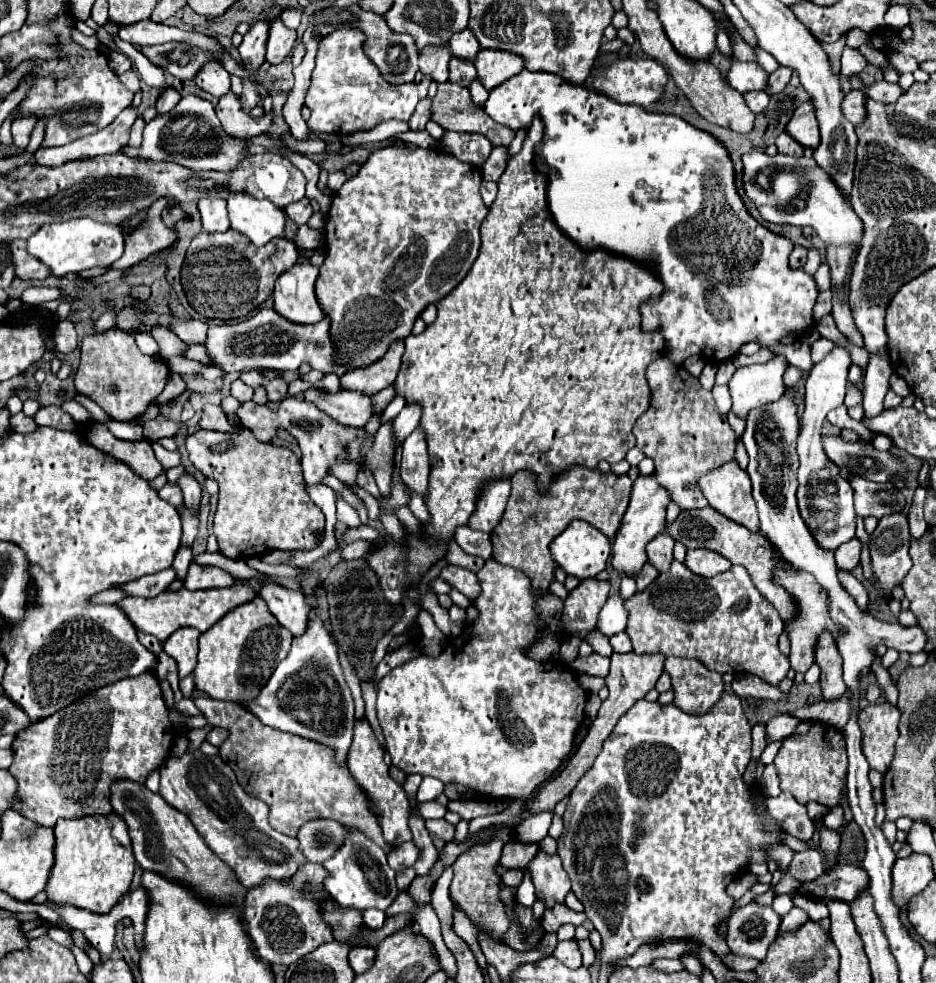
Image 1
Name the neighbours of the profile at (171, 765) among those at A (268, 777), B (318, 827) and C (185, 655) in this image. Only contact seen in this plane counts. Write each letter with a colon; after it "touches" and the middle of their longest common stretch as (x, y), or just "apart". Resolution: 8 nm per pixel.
A: touches (256, 798)
B: touches (299, 850)
C: apart

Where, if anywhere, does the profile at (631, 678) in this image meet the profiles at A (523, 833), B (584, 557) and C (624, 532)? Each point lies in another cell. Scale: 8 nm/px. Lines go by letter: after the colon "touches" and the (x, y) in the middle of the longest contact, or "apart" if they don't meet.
A: touches (540, 811)
B: apart
C: apart

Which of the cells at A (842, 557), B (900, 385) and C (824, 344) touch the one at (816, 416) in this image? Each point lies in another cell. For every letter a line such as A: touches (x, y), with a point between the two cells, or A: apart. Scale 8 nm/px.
A: touches (844, 542)
B: apart
C: touches (826, 355)

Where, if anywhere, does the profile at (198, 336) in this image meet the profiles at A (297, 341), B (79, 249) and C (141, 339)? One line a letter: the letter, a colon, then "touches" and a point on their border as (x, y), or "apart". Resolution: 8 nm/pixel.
A: touches (206, 335)
B: apart
C: apart

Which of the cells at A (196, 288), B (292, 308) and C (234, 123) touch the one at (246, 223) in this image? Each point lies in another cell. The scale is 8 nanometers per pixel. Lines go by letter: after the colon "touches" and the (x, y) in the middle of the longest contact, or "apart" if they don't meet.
A: touches (251, 240)
B: apart
C: apart

